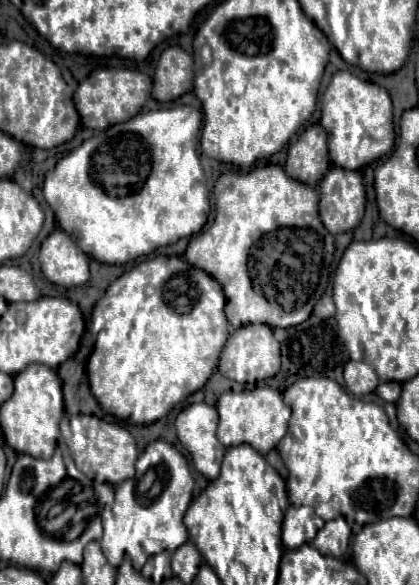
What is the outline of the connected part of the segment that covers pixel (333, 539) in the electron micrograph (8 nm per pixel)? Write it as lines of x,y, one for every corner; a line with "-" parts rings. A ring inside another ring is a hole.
340,516
336,520
330,520
326,522
316,538
314,538
314,546
318,548
320,554
324,556
334,556
334,558
340,558
346,550
348,550
348,540
350,540
350,526
348,522

